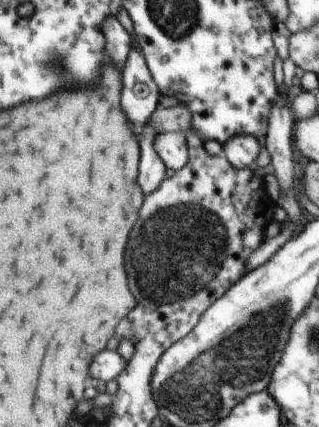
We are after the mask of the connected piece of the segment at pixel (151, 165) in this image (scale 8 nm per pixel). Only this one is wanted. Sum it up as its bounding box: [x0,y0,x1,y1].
[137,120,166,193]

